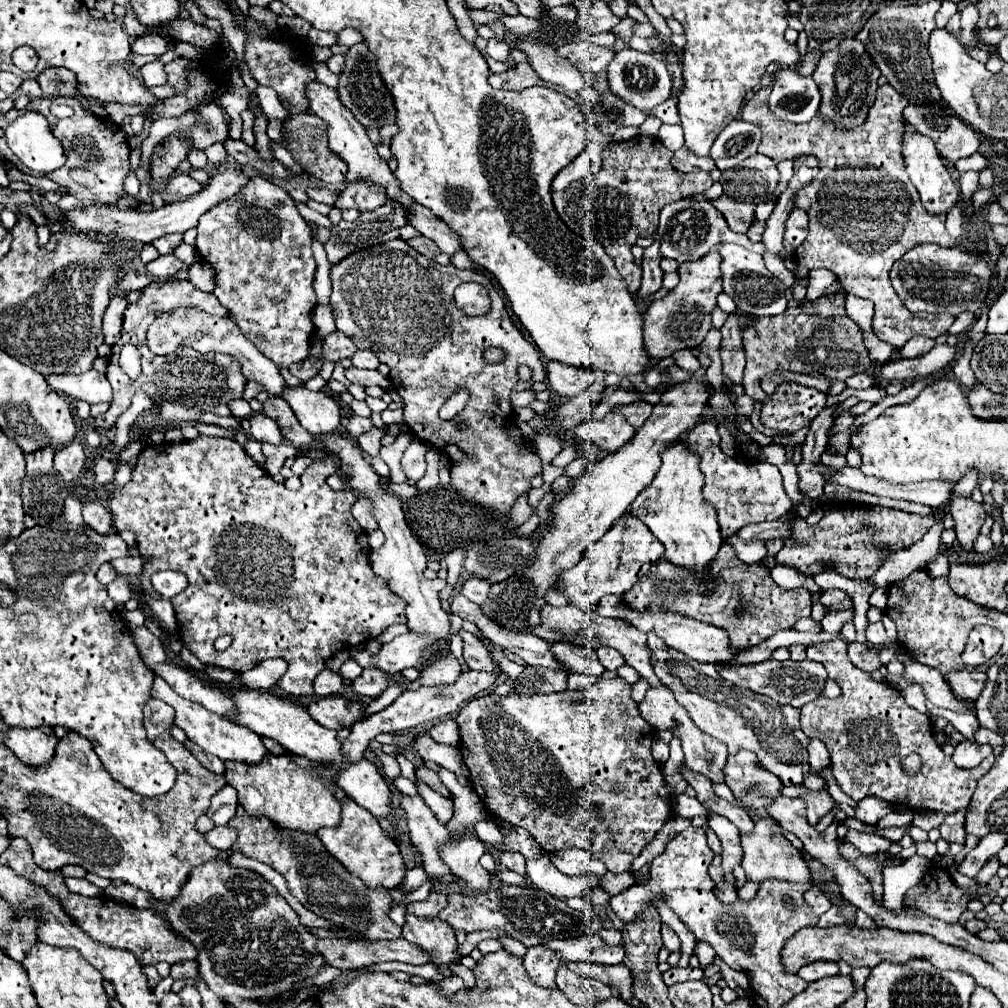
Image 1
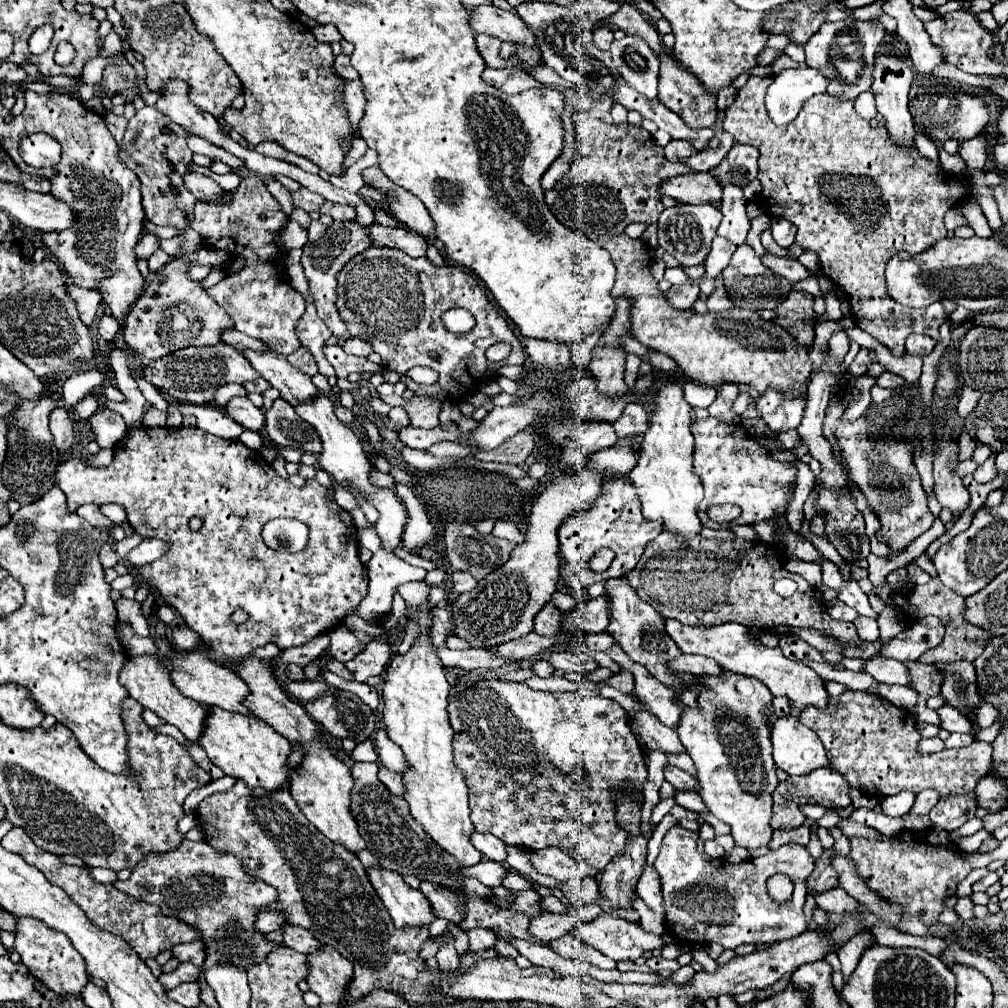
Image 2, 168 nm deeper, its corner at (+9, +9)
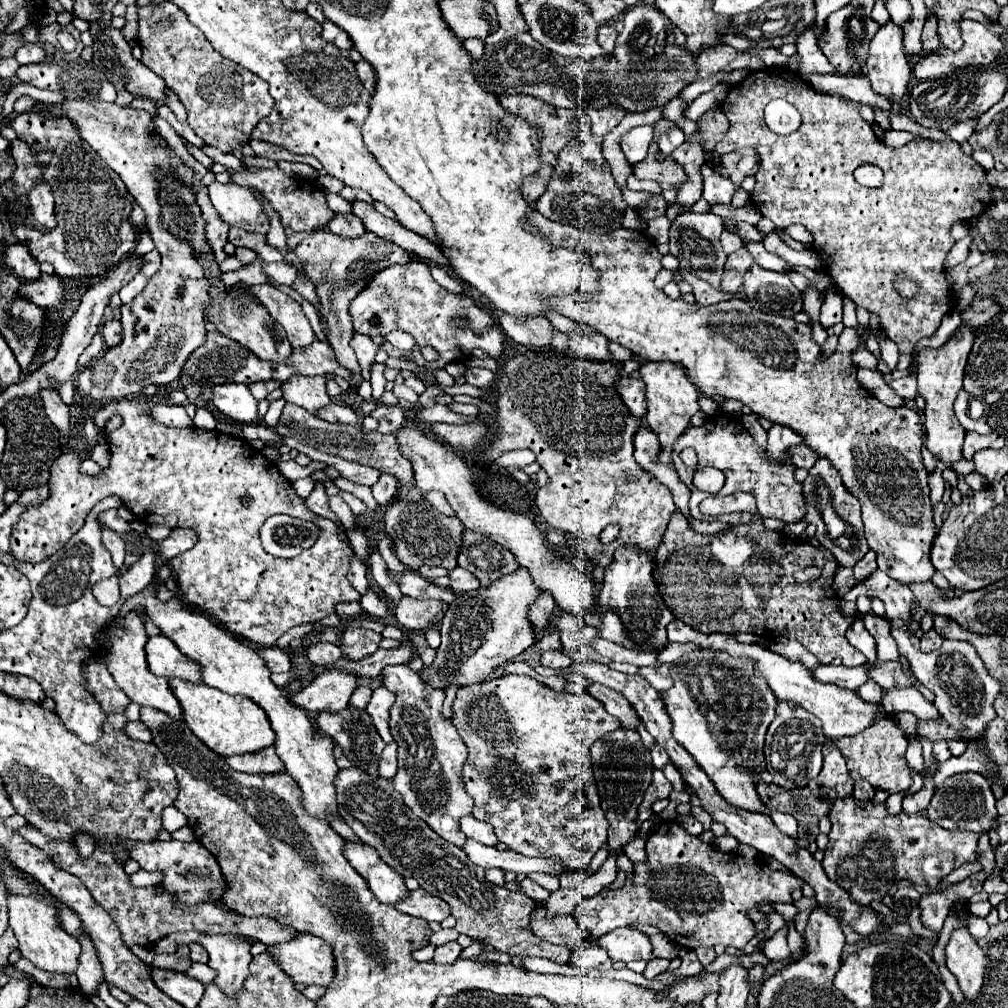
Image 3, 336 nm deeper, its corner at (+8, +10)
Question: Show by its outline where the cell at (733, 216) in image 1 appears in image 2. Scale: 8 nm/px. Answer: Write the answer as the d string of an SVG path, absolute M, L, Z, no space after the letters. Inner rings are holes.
M683 174L675 176L661 186L663 196L671 196L683 204L713 204L719 206L723 186L709 174Z

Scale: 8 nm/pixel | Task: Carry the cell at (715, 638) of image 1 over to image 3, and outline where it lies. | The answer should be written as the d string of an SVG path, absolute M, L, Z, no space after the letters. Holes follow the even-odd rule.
M674 619L668 625L668 641L670 643L686 643L692 641L700 647L710 647L714 651L726 651L732 653L732 657L752 657L756 661L756 673L764 675L770 689L776 693L776 697L780 701L792 701L796 705L802 705L806 711L810 711L812 715L816 715L822 721L822 729L826 733L828 739L842 739L842 737L852 737L862 733L866 727L870 727L878 717L888 717L888 713L884 713L884 709L880 709L878 703L866 703L864 699L858 697L858 693L848 691L848 689L840 689L836 685L820 685L818 681L812 681L810 669L804 667L802 663L792 663L790 659L758 647L758 645L744 645L738 643L734 639L734 635L720 635L720 633L712 633L712 635L704 635L704 633L696 633L696 629L692 629L690 625L684 625L684 621Z

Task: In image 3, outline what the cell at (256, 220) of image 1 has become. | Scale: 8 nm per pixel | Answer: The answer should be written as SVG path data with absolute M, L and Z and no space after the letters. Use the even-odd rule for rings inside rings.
M242 285L242 287L234 287L232 293L240 293L240 291L250 291L258 297L258 301L268 309L268 313L286 329L288 339L292 343L292 347L308 347L314 341L314 331L310 327L310 321L306 319L302 307L298 301L294 301L292 297L288 297L286 293L278 291L272 285Z

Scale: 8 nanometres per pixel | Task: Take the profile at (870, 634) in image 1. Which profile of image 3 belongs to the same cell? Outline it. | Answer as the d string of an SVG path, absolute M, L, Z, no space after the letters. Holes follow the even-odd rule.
M856 619L856 621L848 627L846 639L848 639L848 643L850 643L852 647L856 647L860 653L864 653L864 657L866 657L870 663L876 661L876 641L874 641L874 637L866 631L866 627L864 627L864 623L862 623L860 619Z

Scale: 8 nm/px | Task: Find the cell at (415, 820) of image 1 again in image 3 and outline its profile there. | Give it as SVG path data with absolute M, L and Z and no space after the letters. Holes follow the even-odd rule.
M388 743L386 749L382 751L382 757L380 757L380 775L386 777L386 779L392 779L396 775L396 769L398 769L398 761L396 761L396 743Z

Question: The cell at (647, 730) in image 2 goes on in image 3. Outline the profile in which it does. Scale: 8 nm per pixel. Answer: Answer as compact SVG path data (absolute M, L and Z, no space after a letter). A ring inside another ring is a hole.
M592 683L590 685L590 695L596 697L598 701L602 701L604 709L610 715L614 715L618 721L622 721L622 725L626 729L636 729L642 723L640 717L636 715L636 711L632 709L632 705L618 691L614 691L610 687L604 687L600 683Z

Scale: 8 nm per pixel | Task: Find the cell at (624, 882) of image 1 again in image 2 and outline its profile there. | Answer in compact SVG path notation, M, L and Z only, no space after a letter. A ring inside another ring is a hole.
M543 848L543 850L531 852L531 864L537 872L553 876L561 882L597 874L595 868L591 868L583 862L577 862L575 856L571 856L569 852L565 852L561 848Z

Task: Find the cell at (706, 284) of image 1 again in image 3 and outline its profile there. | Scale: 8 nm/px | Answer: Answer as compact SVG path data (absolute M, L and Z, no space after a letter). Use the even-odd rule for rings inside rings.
M724 231L722 233L722 247L724 247L726 255L732 255L734 251L738 251L742 247L742 239L738 235L734 235L734 233Z

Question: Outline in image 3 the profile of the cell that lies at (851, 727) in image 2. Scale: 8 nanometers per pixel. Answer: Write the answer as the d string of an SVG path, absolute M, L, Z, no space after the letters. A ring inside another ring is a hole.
M884 717L880 721L876 721L876 725L872 725L872 729L866 729L864 733L860 733L860 737L844 737L844 741L836 741L838 749L842 751L842 755L848 761L848 771L852 775L854 781L858 779L866 779L870 781L874 787L886 789L888 793L904 793L912 779L906 767L906 747L908 747L908 739L904 737L902 729L896 725L894 719Z

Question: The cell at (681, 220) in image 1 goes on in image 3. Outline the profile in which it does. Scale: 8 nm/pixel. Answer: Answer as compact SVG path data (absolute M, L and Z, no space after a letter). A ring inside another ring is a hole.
M684 213L684 215L678 215L672 221L672 227L670 227L670 241L668 241L670 253L674 257L678 257L680 267L684 267L688 271L710 271L710 269L724 271L726 255L724 255L722 245L720 245L720 233L722 231L724 231L722 219L714 213L704 213L704 215Z

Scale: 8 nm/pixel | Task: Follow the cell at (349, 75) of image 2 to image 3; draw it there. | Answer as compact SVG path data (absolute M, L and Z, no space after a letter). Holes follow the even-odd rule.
M360 61L356 65L356 71L358 71L358 77L364 83L364 87L372 93L374 87L376 87L376 73L374 73L374 69L368 65L368 61Z

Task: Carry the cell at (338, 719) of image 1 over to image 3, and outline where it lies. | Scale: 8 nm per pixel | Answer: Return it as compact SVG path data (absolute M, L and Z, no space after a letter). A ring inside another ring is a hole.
M348 705L344 711L334 713L334 715L332 713L320 713L316 717L316 723L324 735L332 737L342 747L342 753L352 761L352 767L358 767L372 777L380 777L378 775L378 761L380 761L380 753L386 747L386 743L376 733L376 727L372 725L372 719L368 717L366 711L358 711L352 705Z

